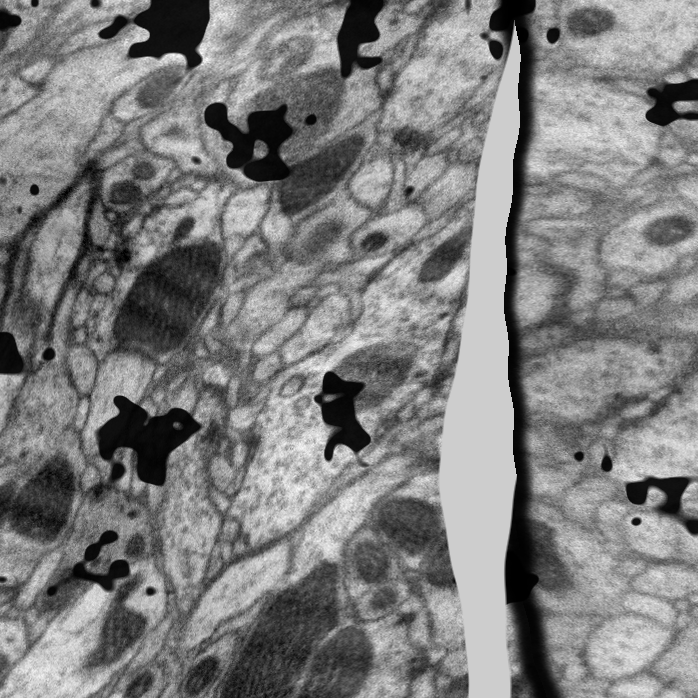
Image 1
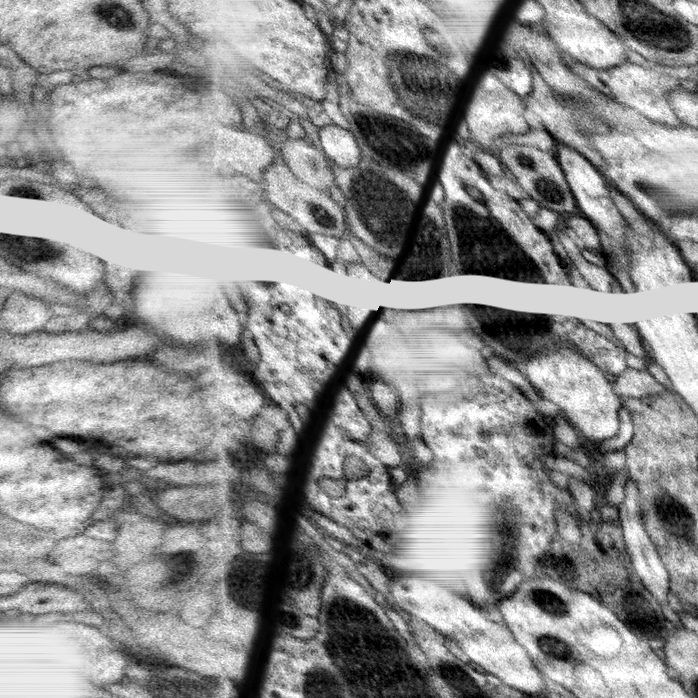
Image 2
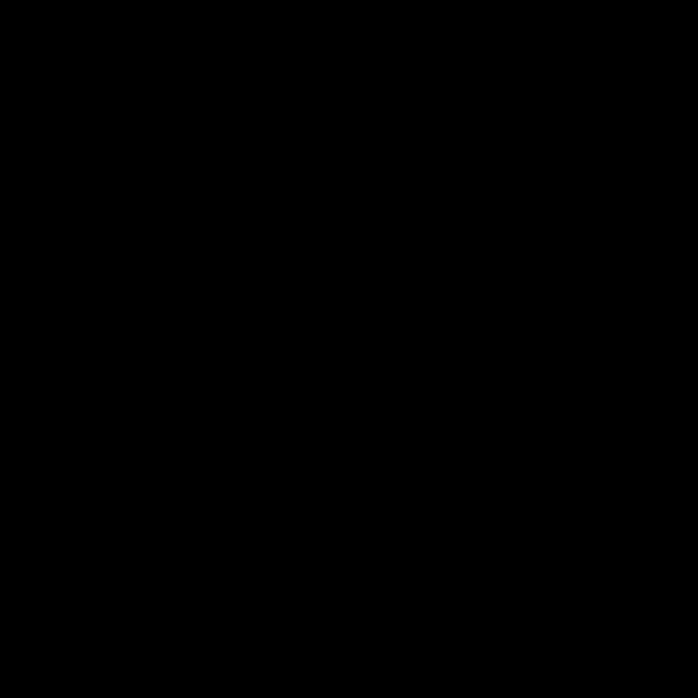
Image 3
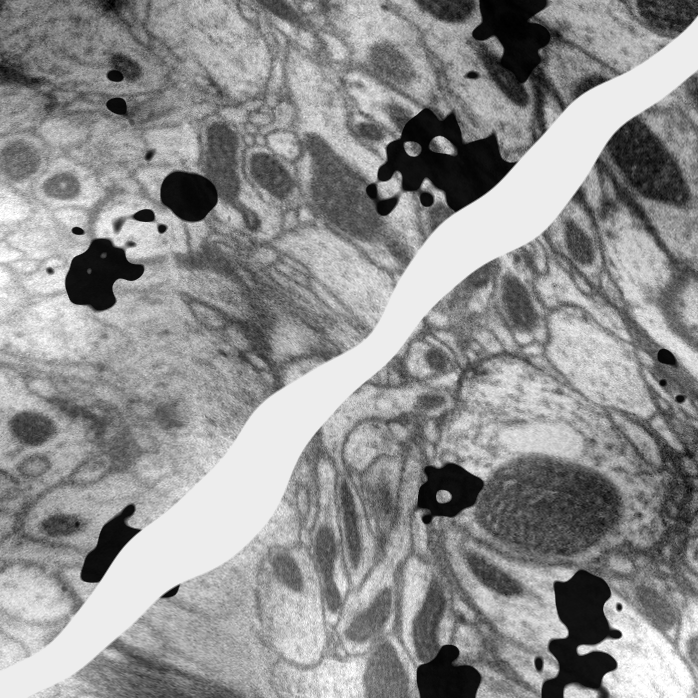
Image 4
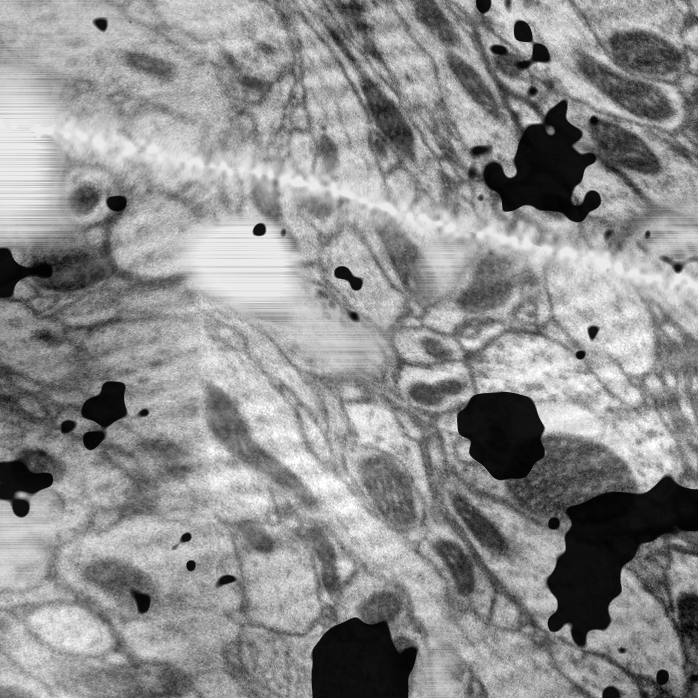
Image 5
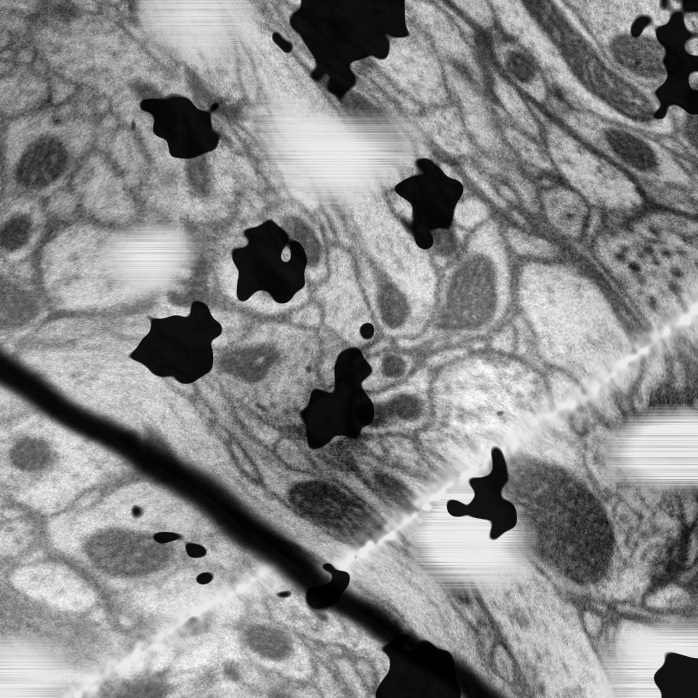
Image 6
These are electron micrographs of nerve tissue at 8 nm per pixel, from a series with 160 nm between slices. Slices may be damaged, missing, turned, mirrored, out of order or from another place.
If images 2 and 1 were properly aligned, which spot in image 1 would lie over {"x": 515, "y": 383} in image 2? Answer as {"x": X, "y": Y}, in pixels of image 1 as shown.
{"x": 167, "y": 366}

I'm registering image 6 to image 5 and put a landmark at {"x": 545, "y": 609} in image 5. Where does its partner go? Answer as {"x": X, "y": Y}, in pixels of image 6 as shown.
{"x": 529, "y": 668}

